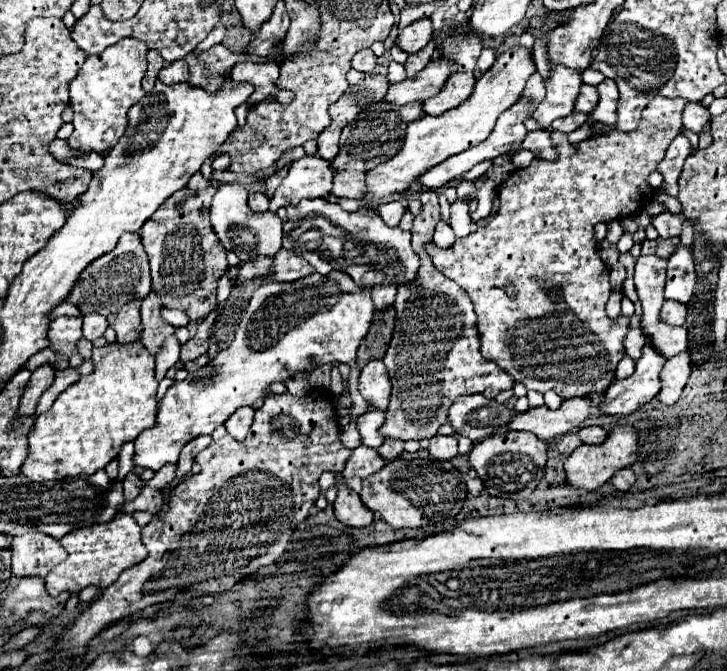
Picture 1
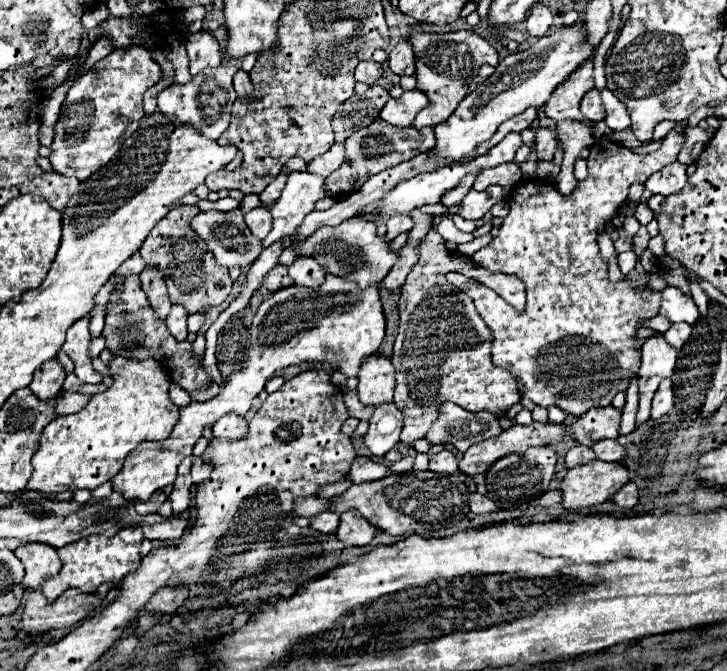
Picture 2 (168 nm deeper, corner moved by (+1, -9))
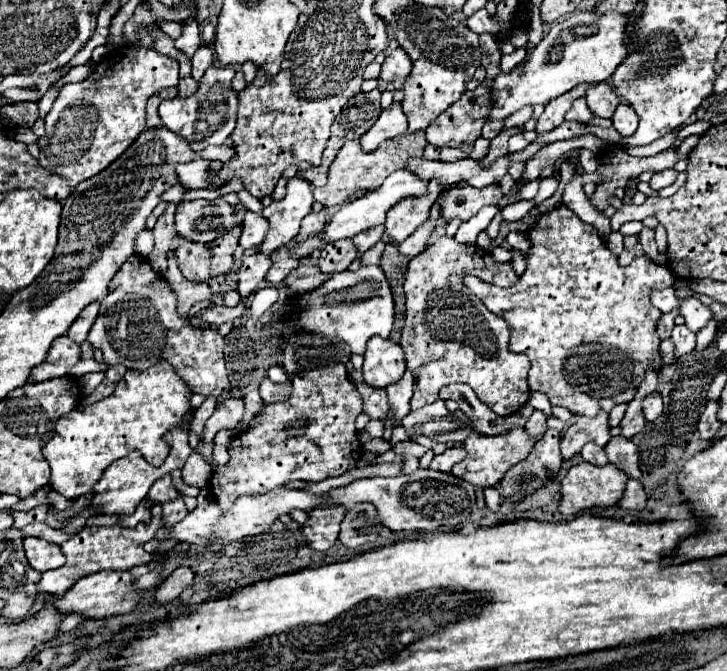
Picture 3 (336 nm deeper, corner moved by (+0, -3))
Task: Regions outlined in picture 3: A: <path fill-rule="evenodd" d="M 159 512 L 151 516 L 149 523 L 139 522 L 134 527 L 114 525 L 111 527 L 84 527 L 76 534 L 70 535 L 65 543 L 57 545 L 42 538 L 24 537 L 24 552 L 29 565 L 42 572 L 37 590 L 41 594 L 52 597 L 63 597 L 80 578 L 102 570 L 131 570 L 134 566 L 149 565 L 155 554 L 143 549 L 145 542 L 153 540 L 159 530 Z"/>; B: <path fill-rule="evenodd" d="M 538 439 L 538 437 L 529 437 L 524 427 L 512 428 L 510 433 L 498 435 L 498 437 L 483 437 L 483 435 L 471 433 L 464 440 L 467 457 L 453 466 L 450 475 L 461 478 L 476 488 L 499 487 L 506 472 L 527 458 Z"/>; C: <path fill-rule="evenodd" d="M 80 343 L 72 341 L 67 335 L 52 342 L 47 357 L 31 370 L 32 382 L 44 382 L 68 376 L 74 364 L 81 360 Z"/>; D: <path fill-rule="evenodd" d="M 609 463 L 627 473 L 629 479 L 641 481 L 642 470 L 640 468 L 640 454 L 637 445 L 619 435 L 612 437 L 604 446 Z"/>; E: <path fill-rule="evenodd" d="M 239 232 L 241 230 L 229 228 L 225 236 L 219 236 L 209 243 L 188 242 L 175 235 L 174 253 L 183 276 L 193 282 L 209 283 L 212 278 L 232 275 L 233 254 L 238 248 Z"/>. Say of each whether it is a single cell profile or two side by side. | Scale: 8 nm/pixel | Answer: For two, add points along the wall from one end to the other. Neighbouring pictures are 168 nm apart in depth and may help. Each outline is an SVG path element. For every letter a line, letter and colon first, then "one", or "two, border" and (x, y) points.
A: two, border (60, 545), (60, 550), (65, 559), (64, 563), (59, 567), (42, 572)
B: one
C: one
D: one
E: one

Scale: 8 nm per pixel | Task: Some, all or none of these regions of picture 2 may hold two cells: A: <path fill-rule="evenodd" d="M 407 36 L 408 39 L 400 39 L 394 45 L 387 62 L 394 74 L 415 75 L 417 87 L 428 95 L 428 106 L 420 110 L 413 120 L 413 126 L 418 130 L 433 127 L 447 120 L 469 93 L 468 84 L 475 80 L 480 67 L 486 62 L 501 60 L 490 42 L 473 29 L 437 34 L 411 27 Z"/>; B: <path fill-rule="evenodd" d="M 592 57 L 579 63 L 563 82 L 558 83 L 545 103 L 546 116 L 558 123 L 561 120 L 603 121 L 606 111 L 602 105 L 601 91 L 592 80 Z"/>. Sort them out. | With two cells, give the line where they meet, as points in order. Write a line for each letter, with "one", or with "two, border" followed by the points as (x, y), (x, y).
A: two, border (408, 38), (414, 54), (415, 74)
B: two, border (594, 87), (581, 98), (578, 108), (583, 118)

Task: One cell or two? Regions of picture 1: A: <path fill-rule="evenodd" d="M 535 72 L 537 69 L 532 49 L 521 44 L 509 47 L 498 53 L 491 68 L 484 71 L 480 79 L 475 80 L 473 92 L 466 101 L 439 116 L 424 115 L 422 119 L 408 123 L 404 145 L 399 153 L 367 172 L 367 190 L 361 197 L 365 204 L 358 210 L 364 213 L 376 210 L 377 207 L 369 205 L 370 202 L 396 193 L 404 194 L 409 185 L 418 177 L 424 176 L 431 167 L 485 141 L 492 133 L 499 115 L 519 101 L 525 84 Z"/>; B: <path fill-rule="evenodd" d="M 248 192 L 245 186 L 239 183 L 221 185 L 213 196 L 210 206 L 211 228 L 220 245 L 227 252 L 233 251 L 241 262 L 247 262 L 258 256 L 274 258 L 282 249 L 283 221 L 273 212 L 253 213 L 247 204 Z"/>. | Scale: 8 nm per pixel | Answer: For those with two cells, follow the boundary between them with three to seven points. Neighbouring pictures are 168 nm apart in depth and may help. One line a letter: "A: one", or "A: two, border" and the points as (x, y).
A: one
B: one

